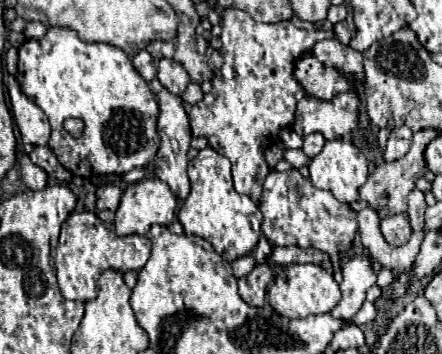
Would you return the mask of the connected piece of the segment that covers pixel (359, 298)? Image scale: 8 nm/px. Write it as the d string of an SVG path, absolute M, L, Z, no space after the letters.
M356 255L348 263L344 263L342 267L344 279L340 283L342 299L330 313L338 319L346 319L346 321L352 319L366 301L366 291L372 285L376 285L376 275L378 273L374 271L370 255Z

